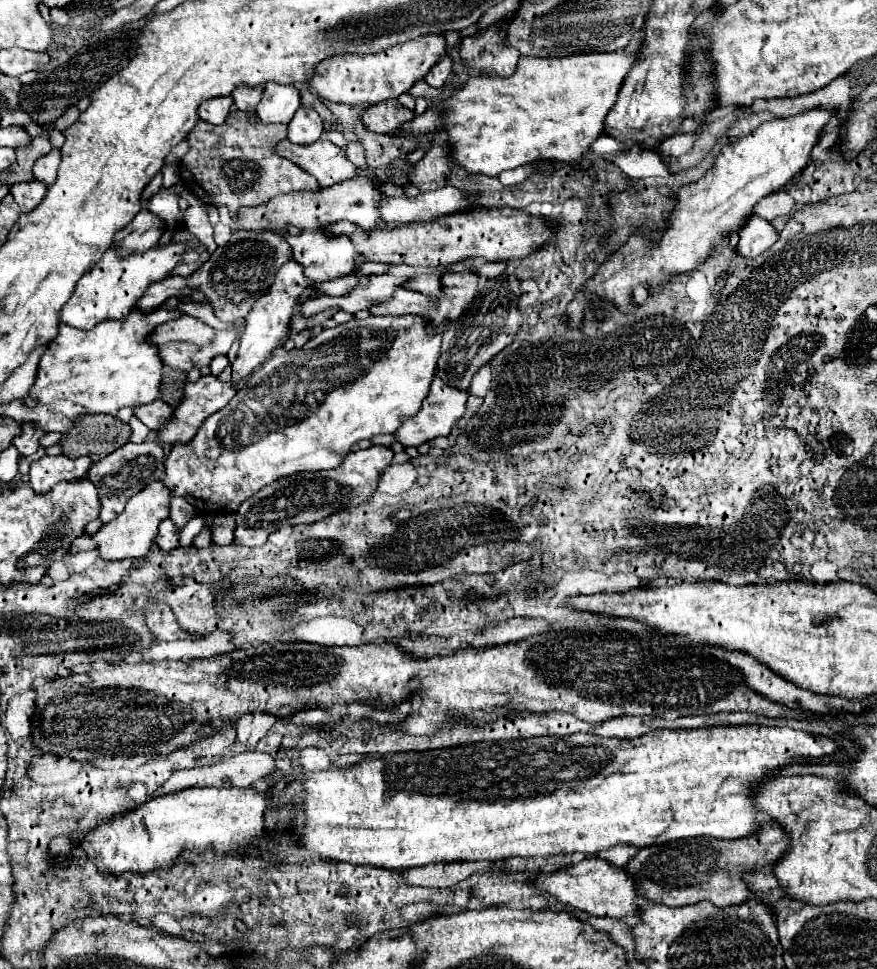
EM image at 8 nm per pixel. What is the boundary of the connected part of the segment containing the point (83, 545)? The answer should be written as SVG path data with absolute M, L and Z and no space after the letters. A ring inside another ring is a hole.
M82 534L80 538L76 538L70 544L70 554L78 554L78 552L84 552L84 550L92 550L92 548L94 548L94 540L88 534Z

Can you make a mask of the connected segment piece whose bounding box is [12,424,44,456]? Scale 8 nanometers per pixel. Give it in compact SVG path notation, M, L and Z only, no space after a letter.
M26 424L26 426L22 428L22 434L12 440L12 446L18 448L20 456L30 456L30 454L34 454L34 452L40 448L38 440L40 440L42 436L44 436L44 432L38 432L36 428L30 428L30 424Z

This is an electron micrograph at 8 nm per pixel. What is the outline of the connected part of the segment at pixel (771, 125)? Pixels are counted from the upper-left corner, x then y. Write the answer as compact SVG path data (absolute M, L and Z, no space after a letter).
M814 108L808 110L804 114L796 114L796 116L788 116L788 118L776 118L770 122L760 124L754 132L750 132L748 136L744 136L742 140L728 144L720 150L714 168L708 170L708 174L688 186L680 188L678 194L678 202L676 202L676 210L670 216L670 228L664 232L662 240L658 244L650 244L650 240L646 240L644 236L630 236L628 244L618 250L600 270L598 274L590 280L590 284L586 284L582 296L576 296L574 302L568 306L568 324L570 326L580 326L582 316L584 316L584 306L588 304L588 300L592 298L592 294L598 294L600 298L612 300L622 312L632 312L634 310L634 302L632 302L632 290L636 286L642 284L652 284L652 288L662 286L670 276L676 276L678 272L688 272L694 270L698 264L704 264L708 252L712 250L712 246L722 240L722 236L730 234L736 228L742 228L742 220L746 220L746 216L752 214L752 206L768 196L770 192L776 192L778 188L782 188L788 180L792 180L810 160L812 160L812 148L816 144L816 138L820 134L820 130L828 124L830 116L834 116L832 110L828 108Z

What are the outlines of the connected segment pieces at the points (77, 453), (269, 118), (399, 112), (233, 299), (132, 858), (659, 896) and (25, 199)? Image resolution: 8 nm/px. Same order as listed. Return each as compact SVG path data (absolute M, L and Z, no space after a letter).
M86 414L80 416L72 430L62 434L60 446L62 454L68 458L90 456L92 462L102 460L130 438L130 426L120 422L116 416L106 414Z
M266 84L264 86L264 96L258 104L258 118L264 124L288 124L294 118L294 112L300 106L300 92L294 86L284 86L284 84Z
M386 100L374 106L366 106L360 114L360 120L372 132L392 134L402 122L408 122L412 116L414 112L398 104L398 100Z
M238 230L232 234L230 242L226 246L218 246L210 260L196 272L194 276L180 278L180 276L170 276L158 284L150 284L146 290L146 296L134 304L140 312L154 312L160 304L164 304L172 296L188 296L194 290L200 290L214 306L214 314L224 320L224 322L234 322L238 318L246 318L250 312L252 304L268 292L268 288L274 282L276 272L280 270L282 264L290 262L292 252L286 240L278 234L270 236L272 232L248 232L248 230Z
M288 784L282 792L274 790L270 794L258 794L252 788L186 788L156 796L136 810L98 826L80 844L80 850L102 872L110 872L114 876L124 872L148 874L158 868L170 868L182 850L202 852L214 846L220 854L224 854L250 844L260 836L266 808L276 802L284 804L290 798L294 798L292 784Z
M762 824L758 836L746 840L676 840L670 844L654 844L642 848L626 866L638 884L638 894L666 906L688 906L700 900L710 900L716 906L744 904L750 900L752 890L742 878L746 872L764 870L784 856L790 840L780 824Z
M32 178L30 182L20 182L20 184L12 184L10 192L14 196L14 200L20 204L22 212L28 212L32 208L36 208L42 198L46 196L46 184Z

